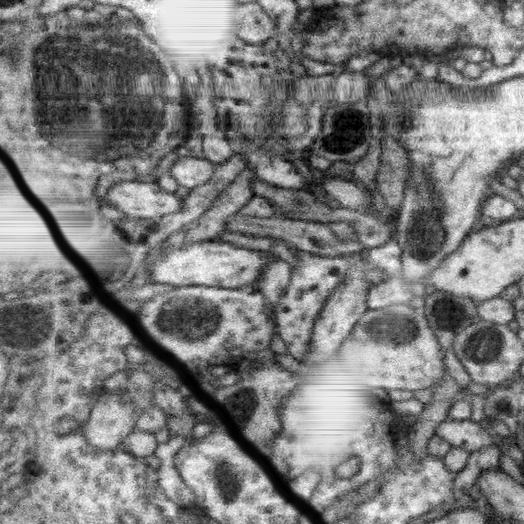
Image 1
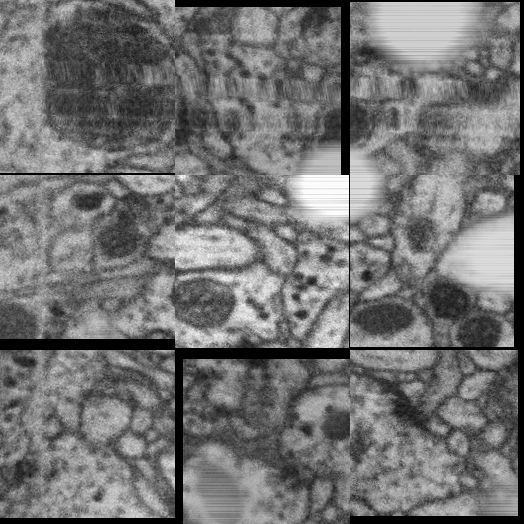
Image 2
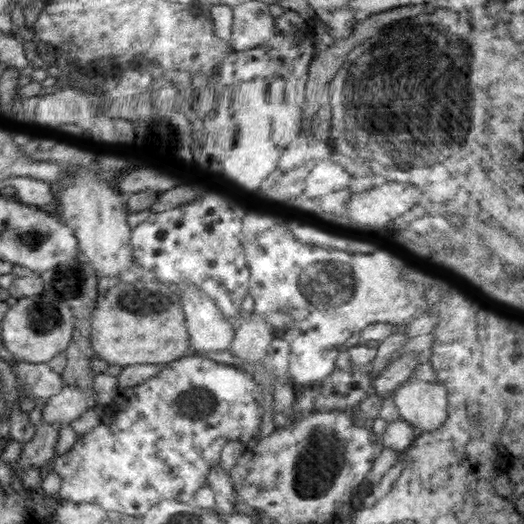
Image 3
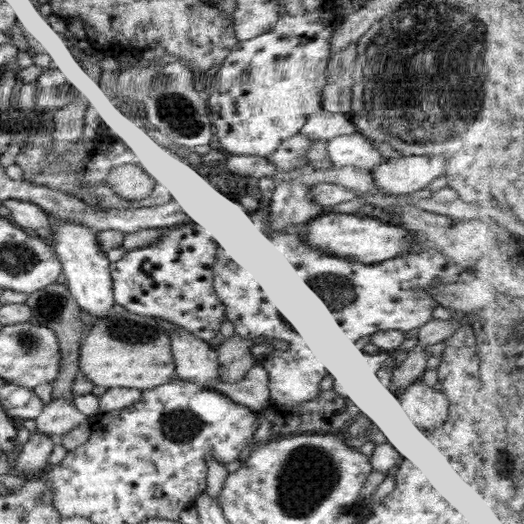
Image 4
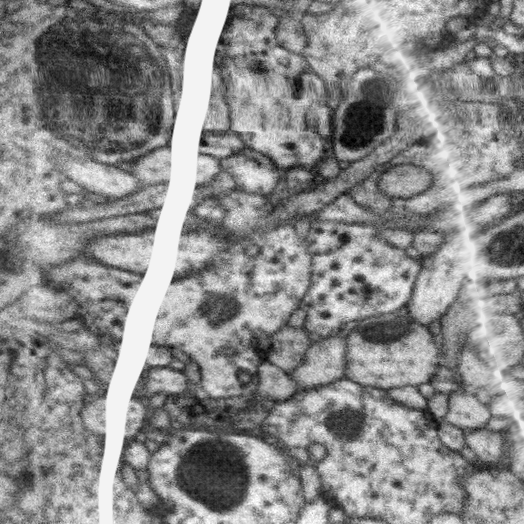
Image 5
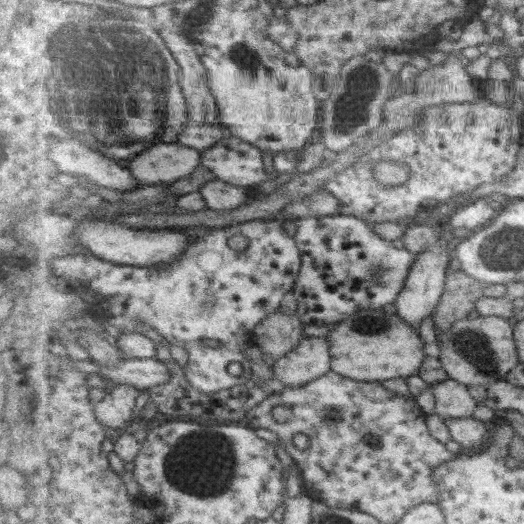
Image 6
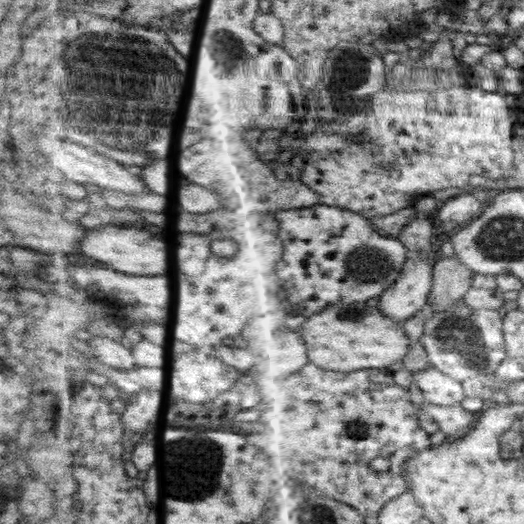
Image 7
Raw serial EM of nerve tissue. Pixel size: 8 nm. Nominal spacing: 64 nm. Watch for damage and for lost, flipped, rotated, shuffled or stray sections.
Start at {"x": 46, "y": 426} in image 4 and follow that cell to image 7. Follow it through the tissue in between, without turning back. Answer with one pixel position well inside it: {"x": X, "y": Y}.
{"x": 438, "y": 389}

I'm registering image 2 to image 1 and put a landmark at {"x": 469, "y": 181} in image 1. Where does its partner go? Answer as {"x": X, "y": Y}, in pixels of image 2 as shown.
{"x": 460, "y": 176}

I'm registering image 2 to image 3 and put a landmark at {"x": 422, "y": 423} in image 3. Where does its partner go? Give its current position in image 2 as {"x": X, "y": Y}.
{"x": 107, "y": 432}

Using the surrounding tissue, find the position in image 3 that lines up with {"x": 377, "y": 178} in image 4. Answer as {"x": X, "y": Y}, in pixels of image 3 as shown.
{"x": 361, "y": 205}

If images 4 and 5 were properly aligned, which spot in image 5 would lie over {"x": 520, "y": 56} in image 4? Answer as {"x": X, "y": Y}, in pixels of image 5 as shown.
{"x": 2, "y": 67}

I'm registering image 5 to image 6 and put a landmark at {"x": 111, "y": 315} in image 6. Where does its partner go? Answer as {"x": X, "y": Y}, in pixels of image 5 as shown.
{"x": 98, "y": 318}

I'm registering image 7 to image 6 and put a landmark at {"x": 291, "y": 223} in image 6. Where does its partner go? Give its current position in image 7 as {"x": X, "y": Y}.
{"x": 274, "y": 213}

